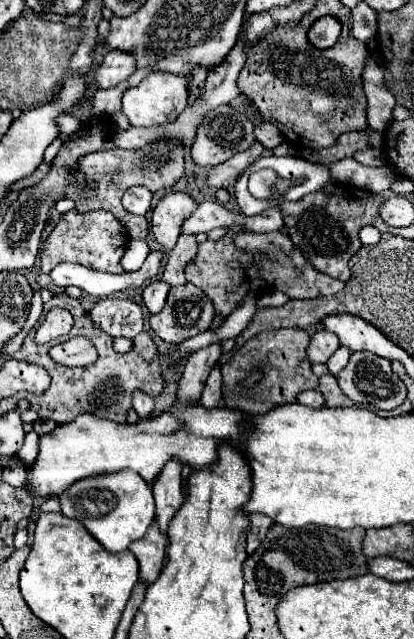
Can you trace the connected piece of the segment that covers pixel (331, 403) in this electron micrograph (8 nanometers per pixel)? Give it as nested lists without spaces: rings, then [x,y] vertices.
[[[330,373],[322,375],[322,377],[320,377],[318,391],[324,393],[328,407],[340,407],[340,387],[338,387],[334,375],[330,375]]]

